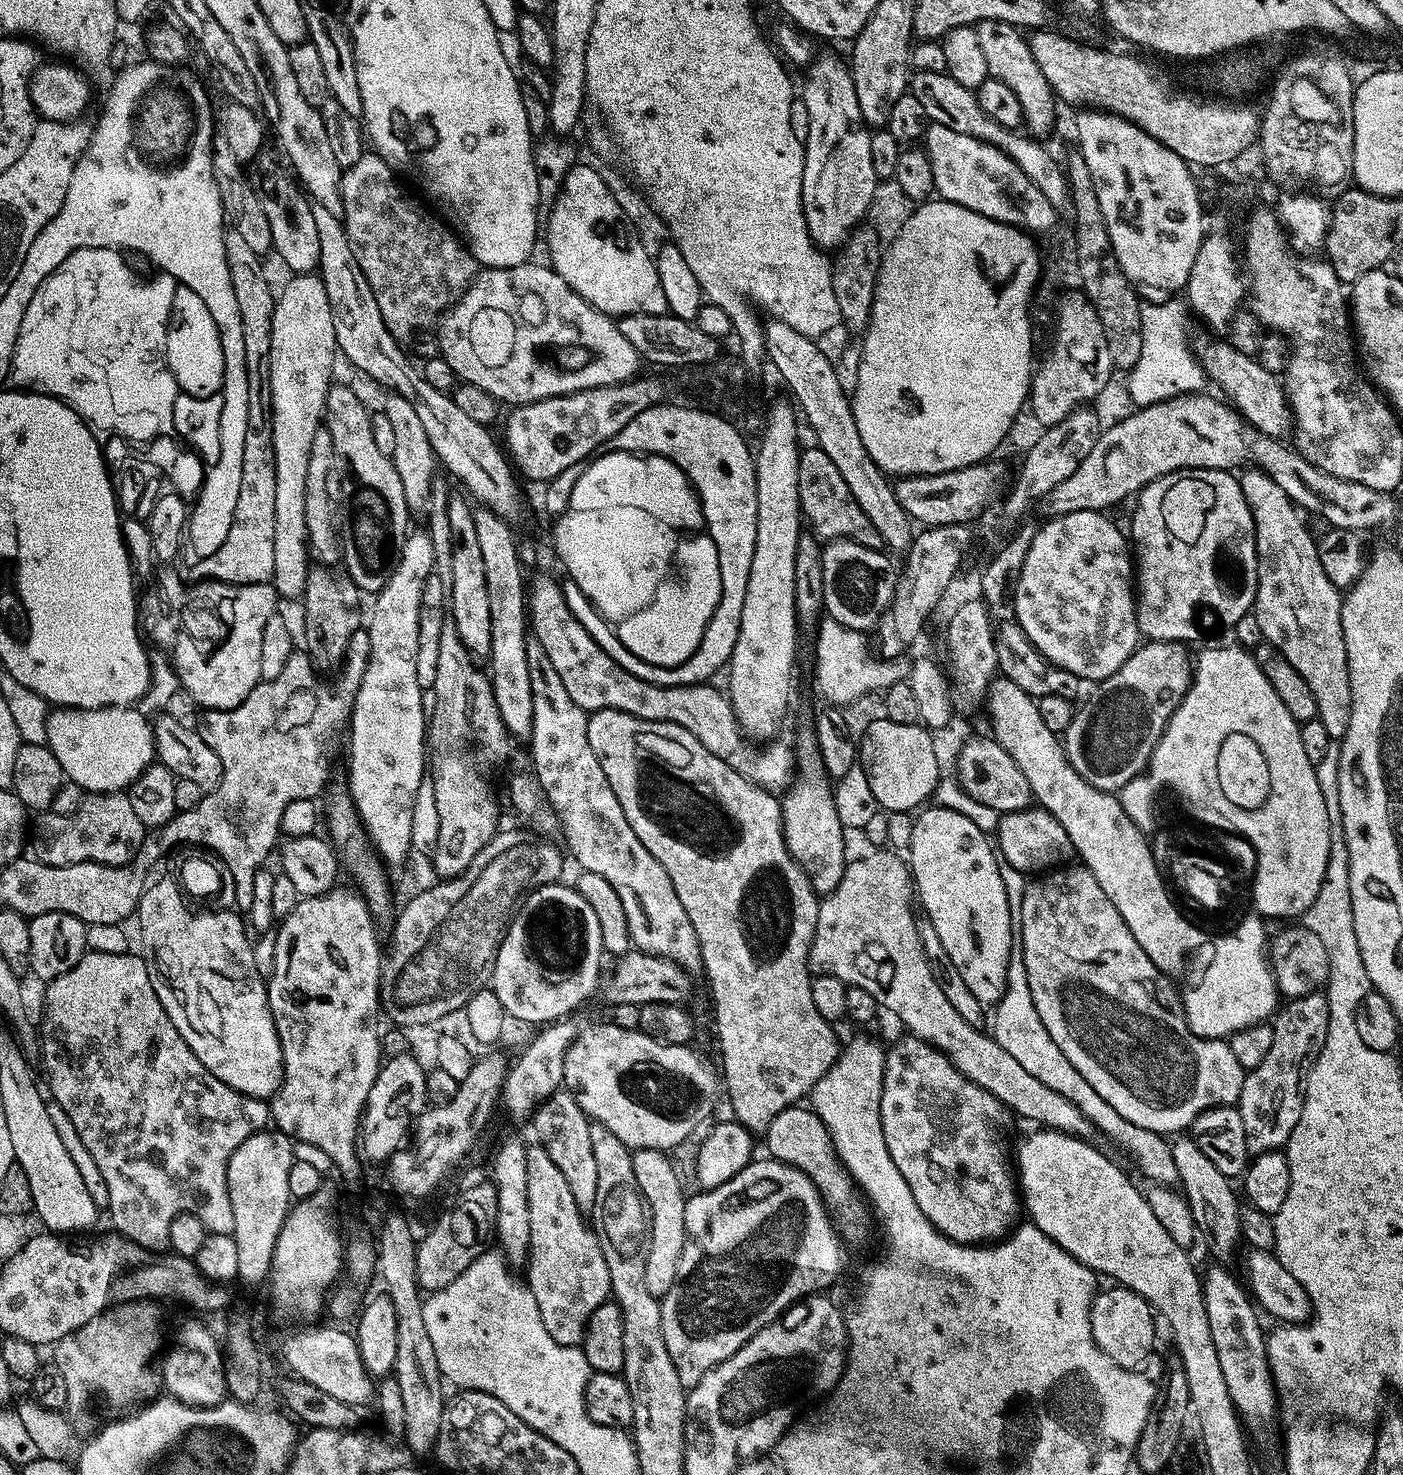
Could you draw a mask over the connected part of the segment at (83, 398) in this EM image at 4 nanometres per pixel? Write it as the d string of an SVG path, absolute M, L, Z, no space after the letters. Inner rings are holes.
M79 248L66 258L66 262L62 262L62 266L58 266L58 270L48 275L46 282L42 282L42 286L34 294L34 302L30 302L26 310L26 318L22 318L22 330L18 334L18 342L12 355L10 376L13 381L16 379L20 383L17 385L21 389L32 394L52 396L68 405L69 408L73 408L83 418L85 424L97 433L106 432L105 434L120 436L133 445L136 443L148 446L160 437L176 436L174 404L182 391L176 384L174 374L168 369L167 336L169 324L172 323L172 306L178 285L176 279L167 274L157 275L157 280L152 280L147 284L146 281L139 280L132 273L131 266L124 259L126 259L125 255L115 248Z

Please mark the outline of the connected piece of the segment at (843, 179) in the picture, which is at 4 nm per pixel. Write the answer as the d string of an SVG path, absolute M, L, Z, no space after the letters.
M820 55L812 62L809 70L807 71L808 80L804 88L804 106L806 108L806 114L808 116L808 136L805 137L805 159L804 159L804 172L803 172L803 198L805 212L807 214L807 226L811 232L812 240L815 241L817 247L824 250L828 248L841 249L850 239L855 230L867 219L869 215L870 204L876 186L879 184L880 175L876 170L876 164L874 162L874 146L872 144L873 133L868 125L862 118L862 108L858 103L858 94L854 88L851 69L836 56L822 56Z

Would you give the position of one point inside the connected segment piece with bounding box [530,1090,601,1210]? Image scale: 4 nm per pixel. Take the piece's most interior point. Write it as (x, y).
(560, 1124)

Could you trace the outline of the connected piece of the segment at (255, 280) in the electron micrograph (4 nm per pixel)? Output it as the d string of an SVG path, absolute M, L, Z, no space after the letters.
M237 230L225 233L224 245L227 252L227 264L230 266L231 281L234 282L235 297L239 312L242 314L242 331L246 333L246 362L250 374L250 429L253 433L267 433L270 428L270 378L268 377L268 359L272 341L272 323L276 298L270 294L266 280L262 276L261 257L247 245L247 241Z

